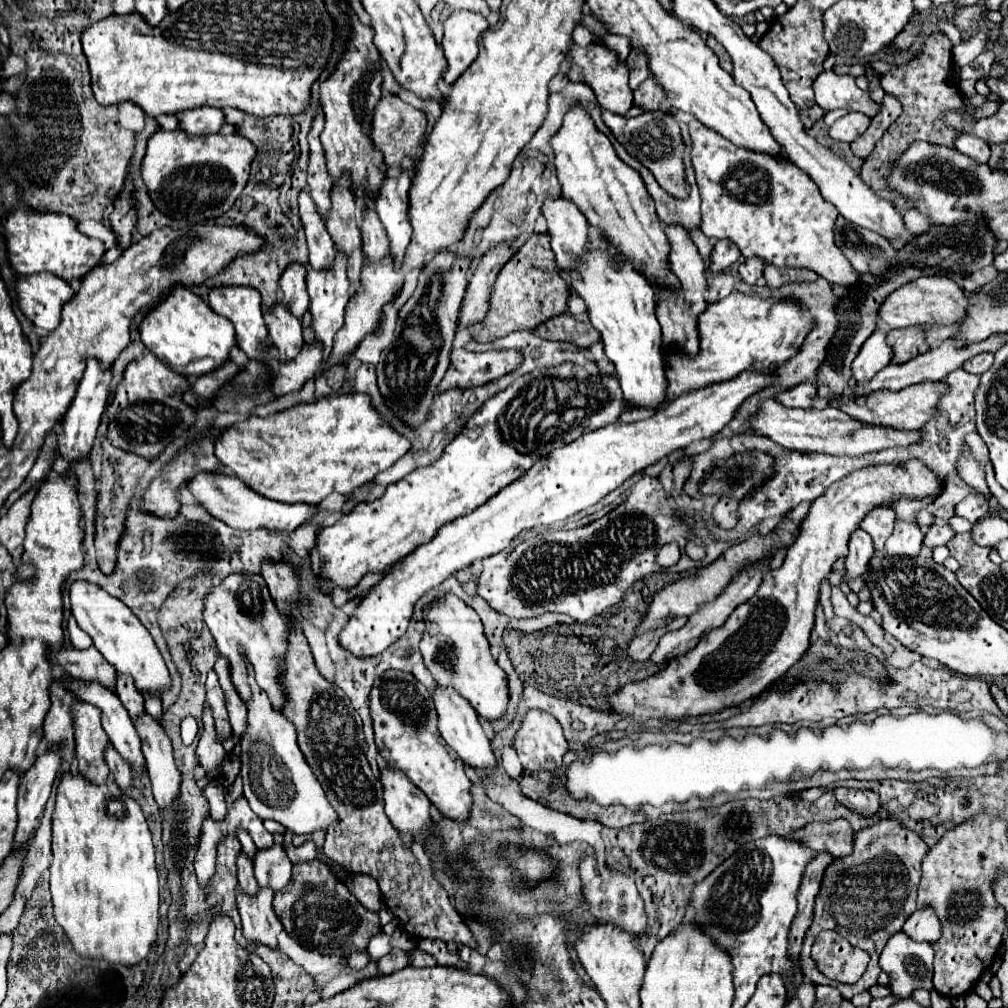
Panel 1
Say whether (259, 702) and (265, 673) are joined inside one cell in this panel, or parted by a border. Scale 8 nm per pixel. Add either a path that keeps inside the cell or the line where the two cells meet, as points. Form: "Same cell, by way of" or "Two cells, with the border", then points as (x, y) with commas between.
Two cells, with the border (245, 703), (251, 696), (245, 663), (245, 661), (249, 661), (256, 682), (268, 693), (273, 707), (281, 711)

